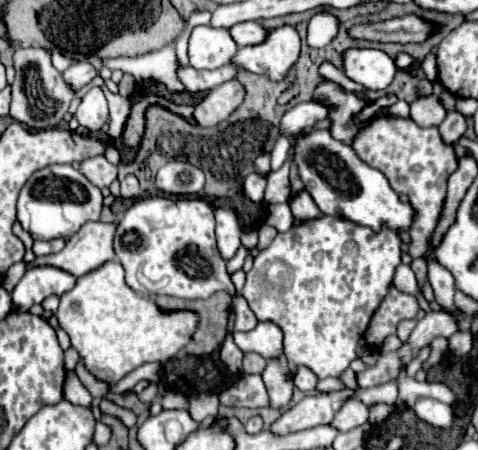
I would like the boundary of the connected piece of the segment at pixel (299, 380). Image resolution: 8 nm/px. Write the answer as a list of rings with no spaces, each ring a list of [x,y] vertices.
[[[298,366],[296,368],[296,374],[294,374],[294,386],[298,386],[302,392],[314,392],[314,386],[316,386],[318,378],[316,374],[312,374],[312,370],[308,370],[306,366]]]

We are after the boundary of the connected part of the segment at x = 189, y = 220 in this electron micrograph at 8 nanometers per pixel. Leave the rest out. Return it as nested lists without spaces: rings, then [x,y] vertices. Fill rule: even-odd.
[[[152,196],[142,198],[136,204],[132,204],[122,220],[118,222],[116,238],[114,238],[114,252],[118,262],[126,270],[126,284],[142,294],[142,296],[176,296],[176,298],[206,298],[212,296],[218,290],[230,292],[232,304],[235,308],[234,332],[250,332],[256,328],[258,320],[252,314],[248,302],[237,296],[234,284],[230,280],[230,274],[226,270],[226,260],[220,256],[216,248],[216,236],[214,236],[214,210],[204,200],[174,200],[164,196]]]

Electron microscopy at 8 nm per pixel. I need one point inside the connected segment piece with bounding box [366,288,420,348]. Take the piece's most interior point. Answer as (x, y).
(396, 306)

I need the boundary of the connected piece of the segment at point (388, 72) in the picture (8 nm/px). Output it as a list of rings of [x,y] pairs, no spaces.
[[[346,48],[342,52],[344,74],[354,82],[362,84],[366,90],[382,90],[386,88],[394,74],[394,60],[376,48]]]

